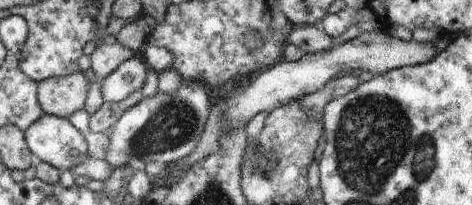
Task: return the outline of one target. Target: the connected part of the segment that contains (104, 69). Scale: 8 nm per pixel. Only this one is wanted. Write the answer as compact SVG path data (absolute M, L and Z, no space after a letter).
M116 42L114 45L98 43L92 54L92 69L101 84L105 79L119 70L123 63L135 58L135 51L125 43Z

